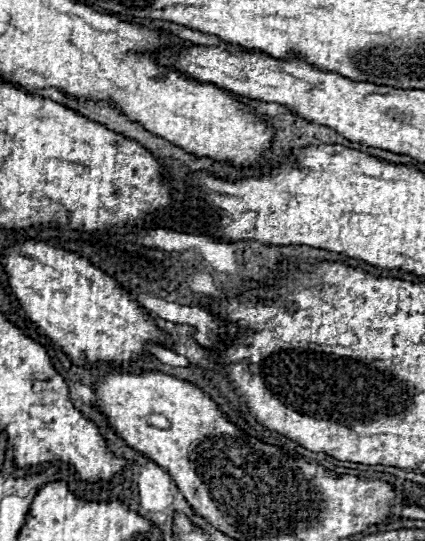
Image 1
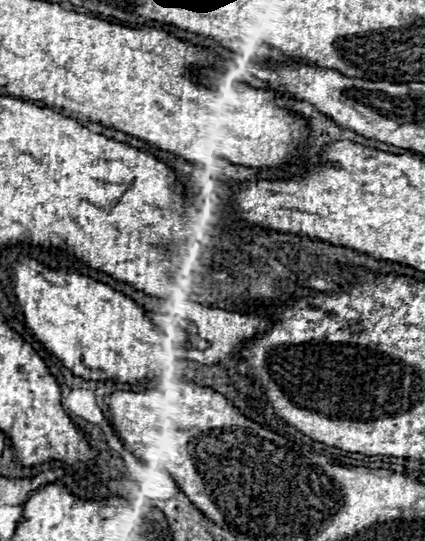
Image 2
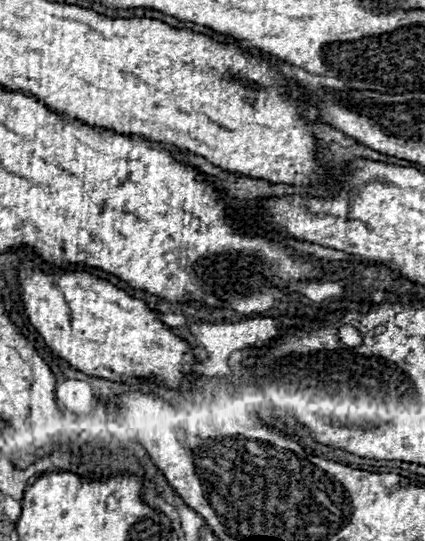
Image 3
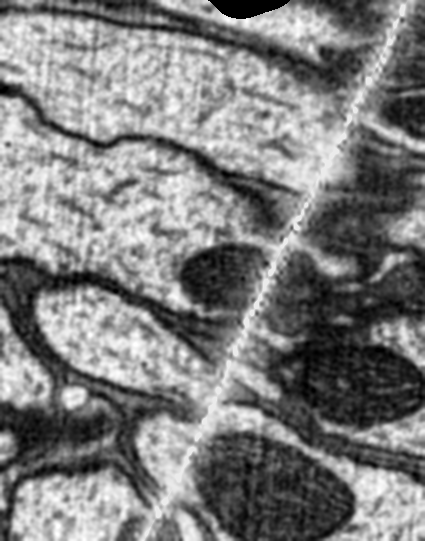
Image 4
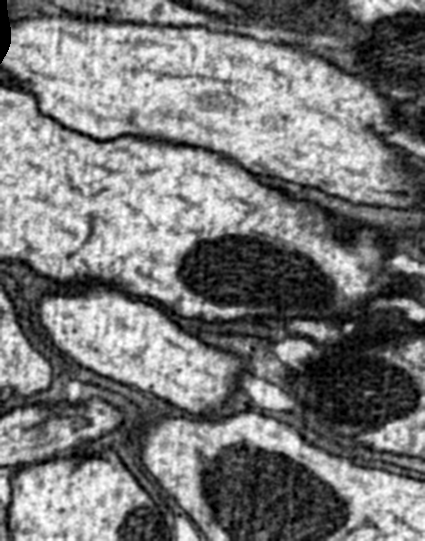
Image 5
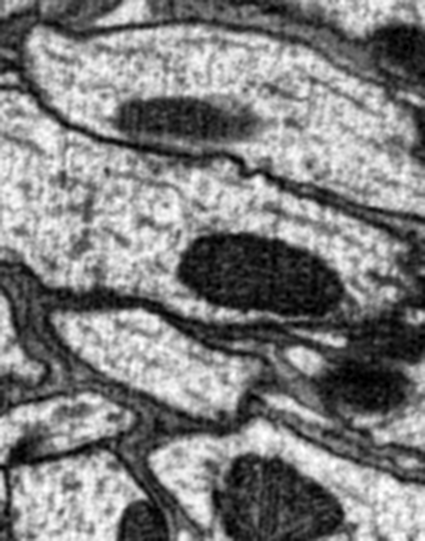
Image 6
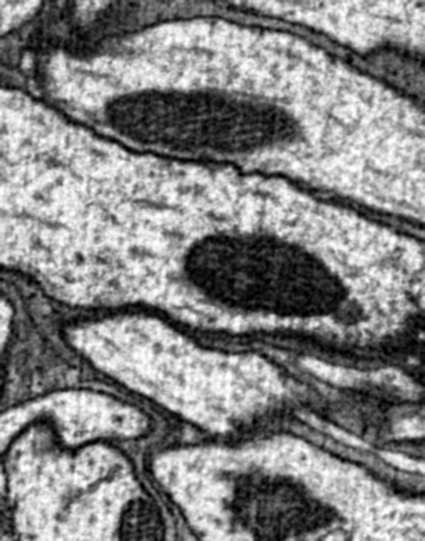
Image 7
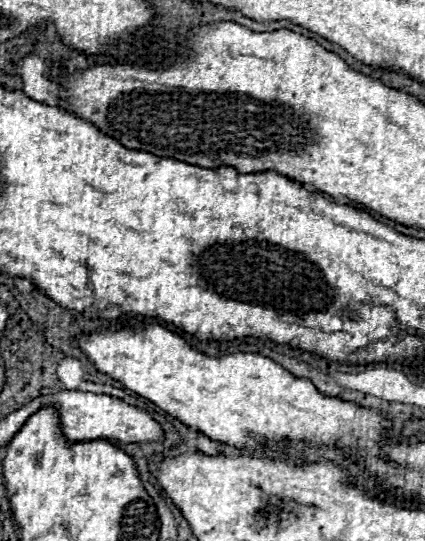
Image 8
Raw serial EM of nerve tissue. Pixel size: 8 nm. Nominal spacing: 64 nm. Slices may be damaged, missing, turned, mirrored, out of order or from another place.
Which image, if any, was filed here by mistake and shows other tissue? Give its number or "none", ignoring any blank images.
none

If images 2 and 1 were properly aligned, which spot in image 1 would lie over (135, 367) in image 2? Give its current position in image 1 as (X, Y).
(137, 359)

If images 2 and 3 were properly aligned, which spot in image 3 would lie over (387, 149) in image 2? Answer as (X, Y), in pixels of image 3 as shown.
(380, 157)

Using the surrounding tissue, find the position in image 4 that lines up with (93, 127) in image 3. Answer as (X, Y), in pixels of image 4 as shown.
(95, 132)

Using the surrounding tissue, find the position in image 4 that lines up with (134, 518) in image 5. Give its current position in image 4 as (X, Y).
(135, 525)

